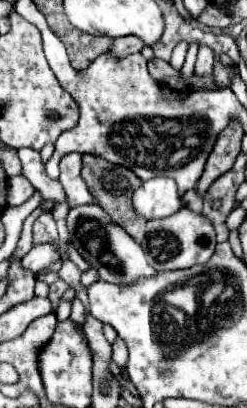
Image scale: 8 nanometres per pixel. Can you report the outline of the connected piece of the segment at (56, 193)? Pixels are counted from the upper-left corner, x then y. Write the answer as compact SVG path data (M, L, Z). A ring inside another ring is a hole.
M19 149L19 161L21 161L21 173L29 183L43 193L43 199L51 199L53 203L65 201L65 193L61 189L59 181L51 181L45 173L45 167L41 163L39 151L33 149Z

